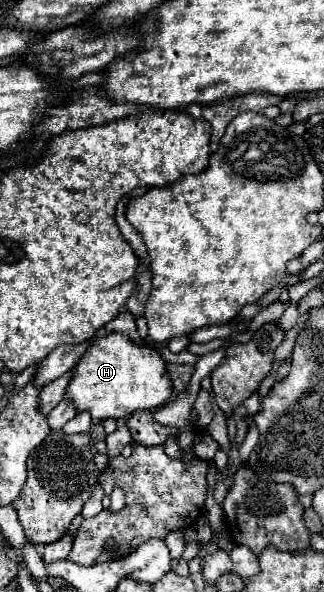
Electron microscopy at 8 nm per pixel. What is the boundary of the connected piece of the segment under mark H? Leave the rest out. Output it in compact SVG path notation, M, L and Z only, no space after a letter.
M103 334L93 340L91 348L85 352L85 356L79 360L79 364L73 368L73 380L69 382L67 394L69 400L77 406L77 412L89 410L89 414L97 420L105 418L127 418L137 410L151 410L159 408L173 396L173 382L167 374L167 362L163 360L161 352L149 344L135 344L125 334Z

